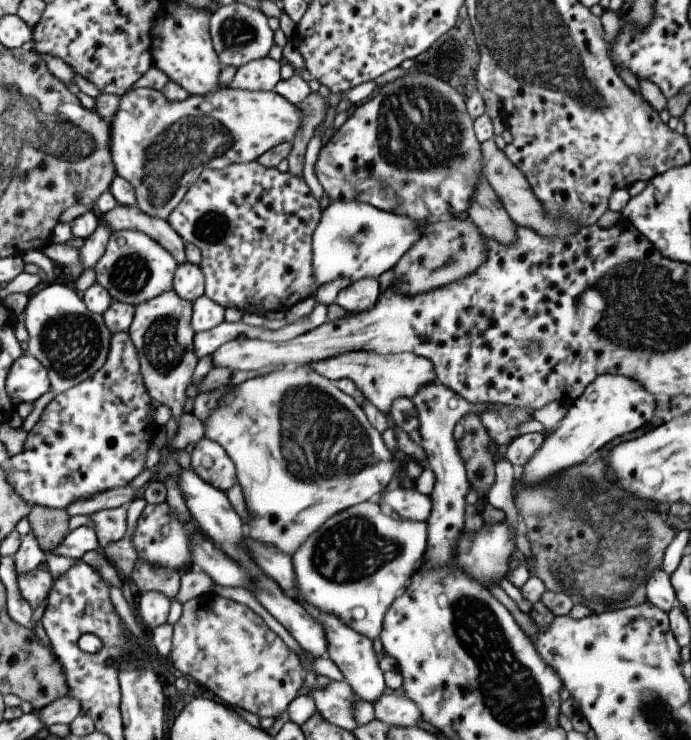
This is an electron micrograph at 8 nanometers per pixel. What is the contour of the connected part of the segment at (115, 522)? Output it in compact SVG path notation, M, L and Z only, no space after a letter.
M126 506L98 510L89 517L91 527L96 532L99 549L117 542L125 534Z

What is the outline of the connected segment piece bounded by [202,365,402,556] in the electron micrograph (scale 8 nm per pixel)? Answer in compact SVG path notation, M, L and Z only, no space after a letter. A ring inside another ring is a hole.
M297 365L293 370L280 367L269 374L231 385L217 410L211 412L202 426L202 436L219 444L233 461L235 480L249 510L245 536L269 544L287 556L291 556L325 520L374 499L402 473L401 456L387 450L381 435L369 424L355 400L307 365Z

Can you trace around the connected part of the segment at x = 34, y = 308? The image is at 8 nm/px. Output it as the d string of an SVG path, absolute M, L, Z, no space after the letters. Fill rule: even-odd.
M49 282L32 291L24 308L24 328L28 338L22 348L43 366L55 394L73 388L105 362L111 332L102 316L91 312L72 286Z

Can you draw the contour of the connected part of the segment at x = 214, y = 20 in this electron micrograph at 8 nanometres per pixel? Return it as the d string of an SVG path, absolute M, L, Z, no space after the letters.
M236 1L225 6L212 7L208 33L221 69L227 68L227 66L239 68L249 61L265 58L274 43L273 31L267 25L267 17L260 10L254 10Z

